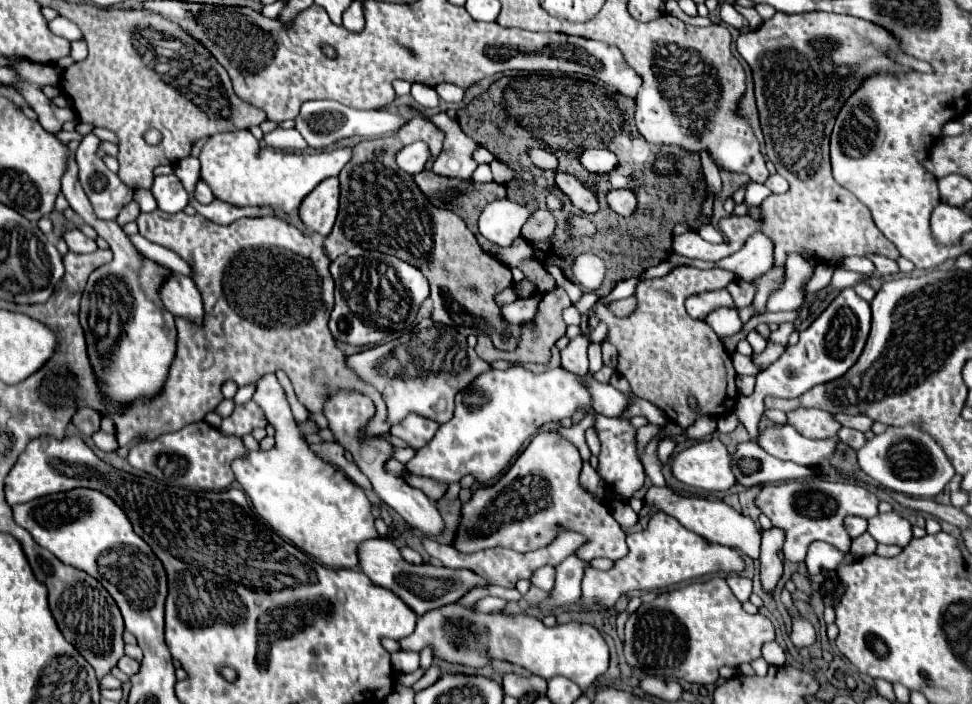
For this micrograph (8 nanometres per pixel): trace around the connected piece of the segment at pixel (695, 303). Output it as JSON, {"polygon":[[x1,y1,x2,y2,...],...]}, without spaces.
{"polygon":[[714,290,714,292,702,292,694,294,686,300,686,310,696,320,706,320,706,314,710,310,716,310,718,306,732,306,734,300,726,290]]}

